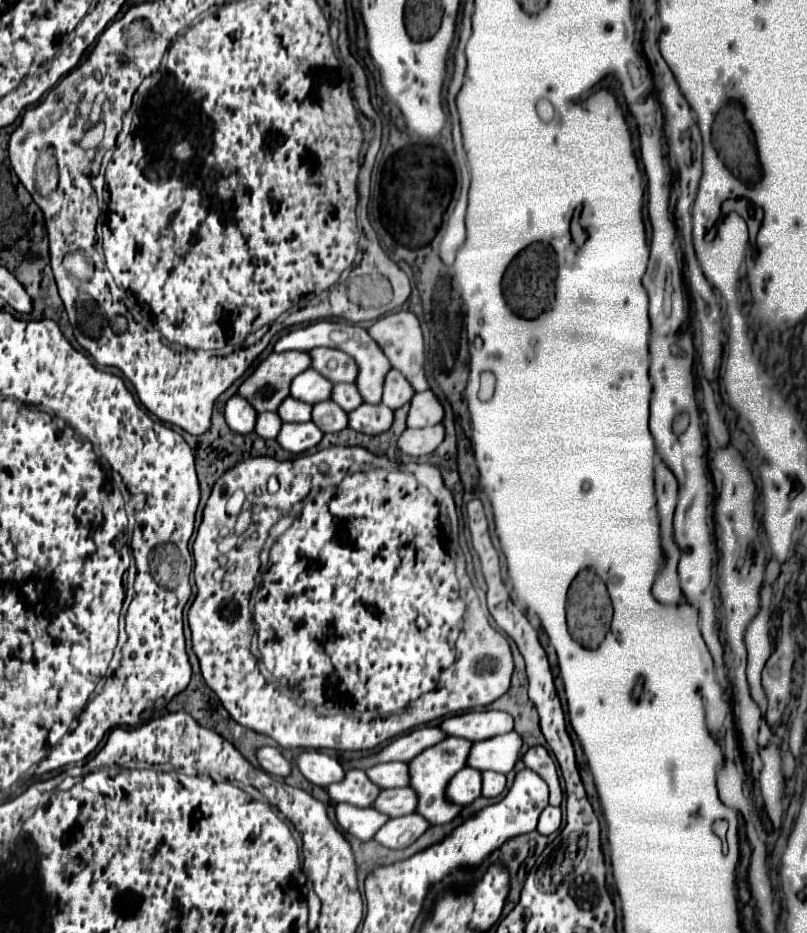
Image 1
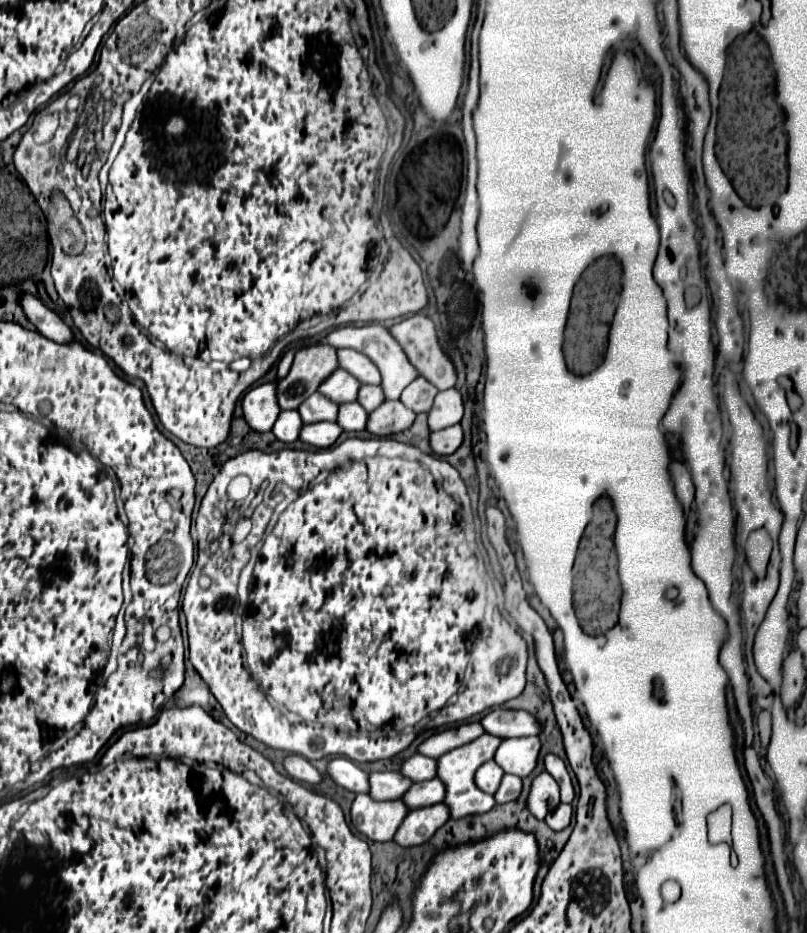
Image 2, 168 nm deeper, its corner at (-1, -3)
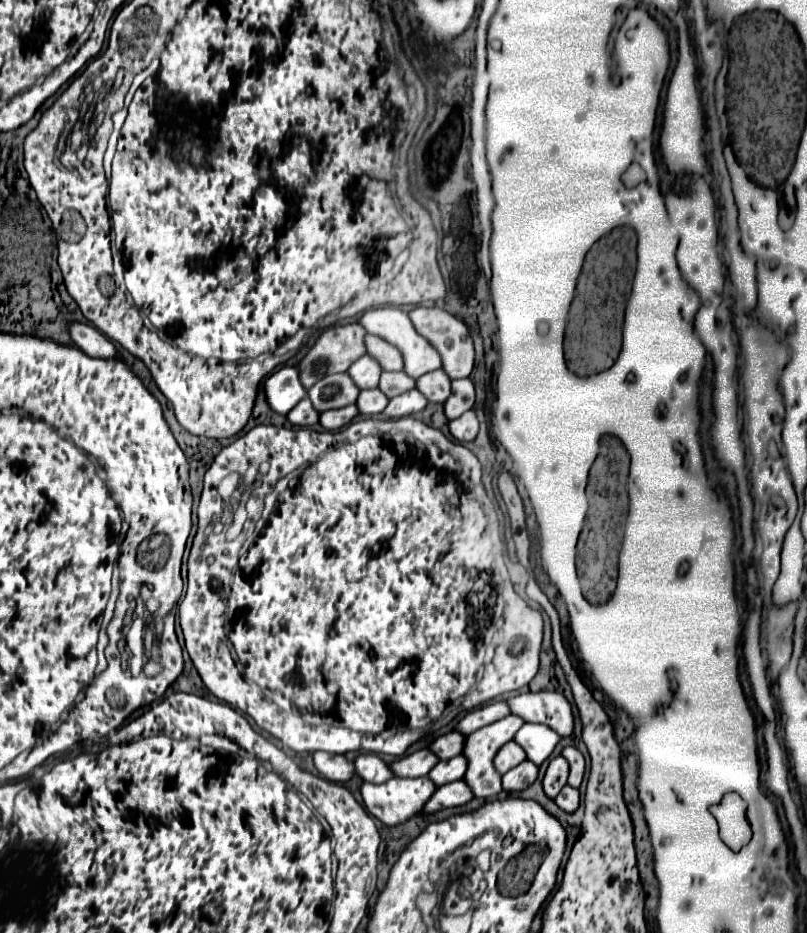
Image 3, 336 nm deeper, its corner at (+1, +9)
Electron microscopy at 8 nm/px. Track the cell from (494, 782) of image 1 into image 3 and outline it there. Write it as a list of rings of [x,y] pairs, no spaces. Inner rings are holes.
[[[523,760],[515,768],[511,768],[507,774],[503,774],[503,790],[505,792],[519,792],[519,790],[527,788],[529,784],[535,782],[537,772],[539,772],[539,768],[533,762]]]

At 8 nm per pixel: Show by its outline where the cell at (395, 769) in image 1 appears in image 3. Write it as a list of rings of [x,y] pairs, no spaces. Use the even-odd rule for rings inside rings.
[[[449,732],[449,734],[445,734],[445,736],[439,736],[439,738],[435,738],[429,746],[427,746],[427,750],[429,752],[435,752],[441,760],[451,760],[453,756],[459,756],[461,754],[461,750],[463,750],[463,734],[459,734],[459,732]]]

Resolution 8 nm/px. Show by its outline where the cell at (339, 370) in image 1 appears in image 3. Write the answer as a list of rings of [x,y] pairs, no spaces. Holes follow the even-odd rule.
[[[365,336],[365,344],[367,344],[367,354],[375,356],[375,360],[379,360],[379,366],[383,370],[401,370],[403,368],[403,358],[399,354],[397,348],[393,348],[391,344],[383,342],[379,336]]]

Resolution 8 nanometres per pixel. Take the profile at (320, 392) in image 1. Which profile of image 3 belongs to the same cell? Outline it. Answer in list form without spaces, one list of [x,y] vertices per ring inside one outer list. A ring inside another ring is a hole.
[[[365,354],[365,356],[361,356],[361,360],[355,360],[355,364],[351,364],[347,374],[351,376],[351,380],[355,380],[355,384],[359,384],[361,390],[375,388],[379,382],[381,366],[371,356]]]

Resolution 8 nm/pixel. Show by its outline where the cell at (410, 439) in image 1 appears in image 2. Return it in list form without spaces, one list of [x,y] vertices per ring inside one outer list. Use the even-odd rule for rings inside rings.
[[[449,426],[439,432],[431,432],[431,448],[437,456],[449,456],[463,444],[463,428]]]

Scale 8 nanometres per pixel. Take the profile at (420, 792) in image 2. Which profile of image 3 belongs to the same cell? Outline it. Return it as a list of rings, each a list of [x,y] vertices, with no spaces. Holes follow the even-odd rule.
[[[455,756],[451,760],[441,760],[439,764],[435,764],[435,768],[431,768],[431,772],[427,774],[427,778],[435,784],[435,786],[445,786],[449,782],[461,780],[463,774],[467,770],[467,760],[463,756]]]

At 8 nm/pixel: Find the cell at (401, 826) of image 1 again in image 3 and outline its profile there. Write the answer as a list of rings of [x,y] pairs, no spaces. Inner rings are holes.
[[[455,780],[451,784],[445,784],[445,786],[437,788],[435,794],[423,806],[421,814],[433,814],[433,812],[439,812],[443,808],[461,806],[461,804],[467,804],[471,798],[473,798],[473,794],[467,788],[467,784],[463,780]]]

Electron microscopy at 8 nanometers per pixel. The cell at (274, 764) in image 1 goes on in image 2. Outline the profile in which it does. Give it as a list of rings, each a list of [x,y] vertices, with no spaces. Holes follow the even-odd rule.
[[[295,754],[287,756],[287,758],[283,760],[283,766],[287,768],[287,772],[289,772],[291,778],[301,780],[301,782],[319,784],[319,782],[323,782],[323,778],[325,778],[325,774],[319,772],[307,758],[301,758],[301,756],[295,756]]]

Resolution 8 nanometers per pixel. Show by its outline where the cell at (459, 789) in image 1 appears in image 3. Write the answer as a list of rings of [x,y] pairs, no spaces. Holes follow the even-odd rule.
[[[507,742],[503,744],[503,748],[499,748],[499,752],[495,754],[495,770],[499,774],[505,774],[507,770],[511,770],[513,766],[517,766],[519,762],[525,760],[525,752],[521,746]]]

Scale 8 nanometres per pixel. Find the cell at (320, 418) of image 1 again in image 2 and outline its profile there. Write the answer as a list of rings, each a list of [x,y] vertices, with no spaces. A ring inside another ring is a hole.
[[[349,402],[349,404],[341,404],[337,422],[345,432],[359,432],[359,430],[365,430],[367,418],[369,418],[369,412],[361,408],[359,402]]]

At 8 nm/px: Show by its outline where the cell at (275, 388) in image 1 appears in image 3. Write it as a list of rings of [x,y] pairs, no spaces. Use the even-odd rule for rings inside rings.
[[[359,324],[331,326],[319,334],[311,350],[297,364],[303,388],[311,388],[323,376],[345,372],[353,360],[365,354],[365,330]]]

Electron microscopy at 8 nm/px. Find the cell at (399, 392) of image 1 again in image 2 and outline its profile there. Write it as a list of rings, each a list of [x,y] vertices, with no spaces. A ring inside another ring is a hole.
[[[417,378],[413,384],[409,384],[409,388],[405,388],[405,392],[401,394],[401,402],[415,412],[429,412],[437,392],[439,390],[425,378]]]

